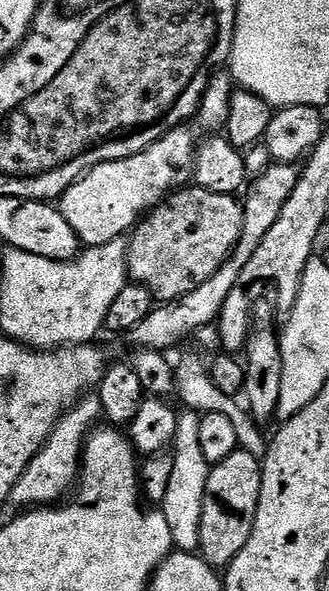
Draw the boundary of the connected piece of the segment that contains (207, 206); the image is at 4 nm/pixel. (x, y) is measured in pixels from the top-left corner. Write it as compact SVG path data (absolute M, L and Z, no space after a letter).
M186 185L170 194L169 198L162 199L158 207L154 207L136 227L133 228L131 234L128 236L129 240L129 279L132 282L139 284L141 287L146 287L148 291L153 294L154 300L161 303L173 303L177 299L181 299L187 293L191 293L199 285L203 285L205 281L211 278L218 269L226 261L229 256L233 254L235 245L239 241L239 237L243 233L243 213L245 208L242 200L237 195L224 195L223 193L211 193L207 189L198 187L196 185Z

